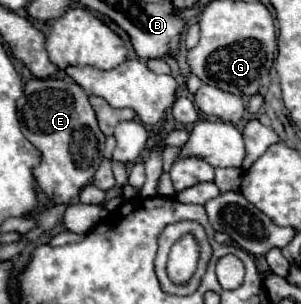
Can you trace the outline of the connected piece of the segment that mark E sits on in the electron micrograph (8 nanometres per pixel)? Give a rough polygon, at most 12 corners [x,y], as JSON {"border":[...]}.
{"border":[[31,79],[23,135],[41,191],[69,205],[103,161],[89,95]]}

